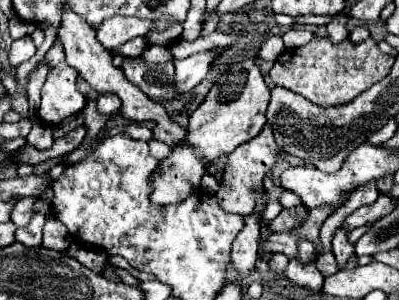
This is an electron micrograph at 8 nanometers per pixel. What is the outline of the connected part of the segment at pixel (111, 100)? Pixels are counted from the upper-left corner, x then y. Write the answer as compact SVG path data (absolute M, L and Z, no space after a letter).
M114 93L100 95L96 103L98 103L98 113L102 113L102 115L112 115L114 111L120 109L120 99Z

